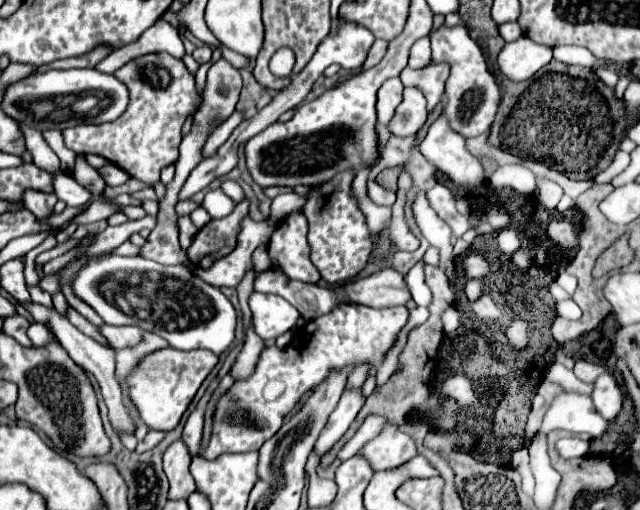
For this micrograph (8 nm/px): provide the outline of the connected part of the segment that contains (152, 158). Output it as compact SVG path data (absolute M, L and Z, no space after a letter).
M154 53L132 59L114 73L130 91L130 105L122 117L112 123L84 123L64 129L66 147L74 153L96 153L124 169L130 177L154 185L160 181L160 169L176 161L180 131L188 115L192 115L202 97L196 91L194 77L184 63L166 53Z

